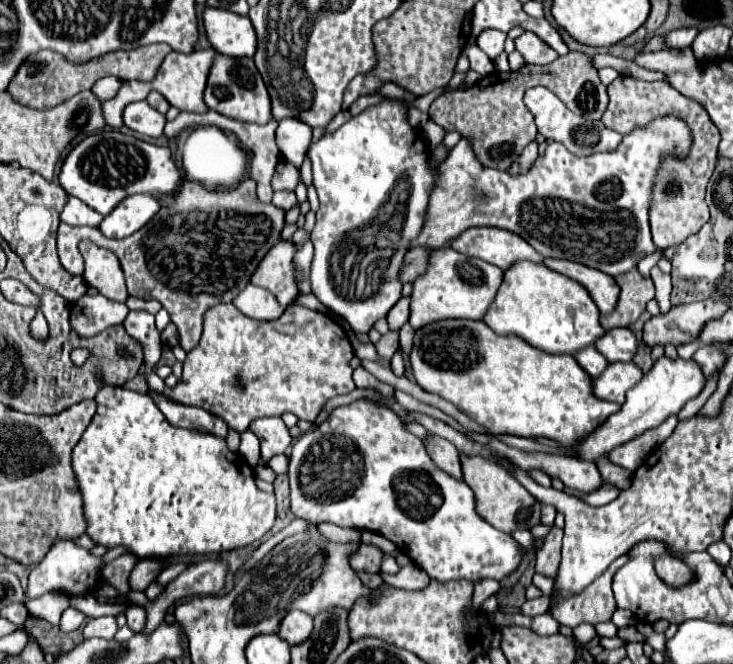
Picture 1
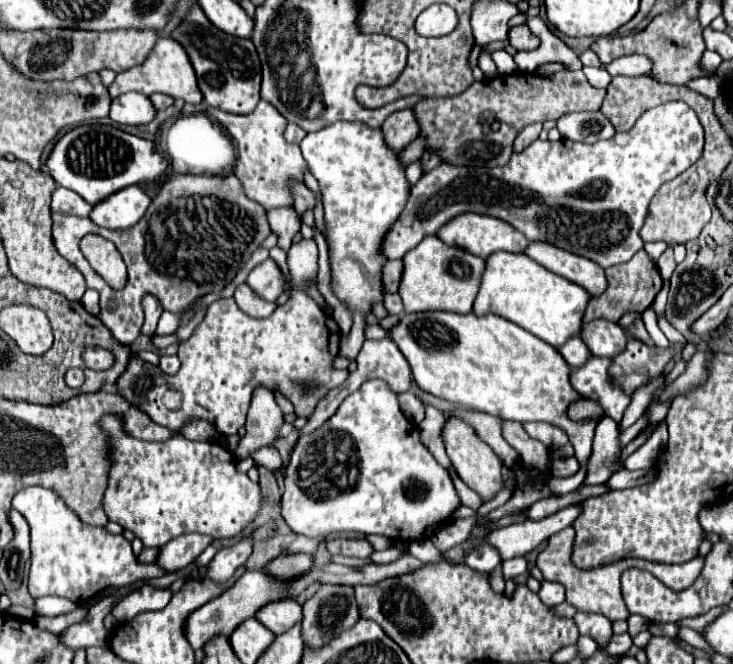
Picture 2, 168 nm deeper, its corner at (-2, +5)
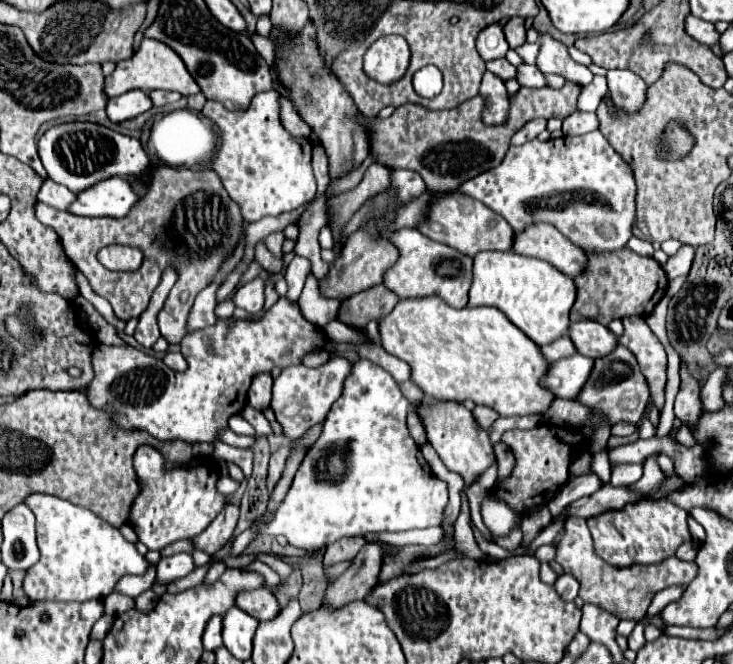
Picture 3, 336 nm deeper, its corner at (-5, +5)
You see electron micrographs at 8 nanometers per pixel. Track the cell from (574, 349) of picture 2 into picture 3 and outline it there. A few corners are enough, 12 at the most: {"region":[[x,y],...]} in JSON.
{"region":[[569,336],[541,346],[549,362],[573,356],[575,346]]}

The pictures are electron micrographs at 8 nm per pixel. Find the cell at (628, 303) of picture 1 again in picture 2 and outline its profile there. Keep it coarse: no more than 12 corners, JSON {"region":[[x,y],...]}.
{"region":[[644,250],[608,268],[608,290],[588,302],[584,322],[644,312],[662,288]]}

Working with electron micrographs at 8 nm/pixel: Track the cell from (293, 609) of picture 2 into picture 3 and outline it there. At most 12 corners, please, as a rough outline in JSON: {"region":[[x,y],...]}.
{"region":[[267,588],[239,592],[235,606],[259,622],[279,604]]}

